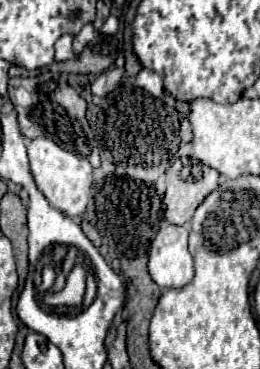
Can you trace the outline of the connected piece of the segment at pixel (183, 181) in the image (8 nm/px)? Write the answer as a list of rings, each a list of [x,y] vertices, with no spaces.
[[[180,158],[166,170],[166,220],[188,224],[204,196],[218,188],[218,172],[200,164],[196,158]]]

